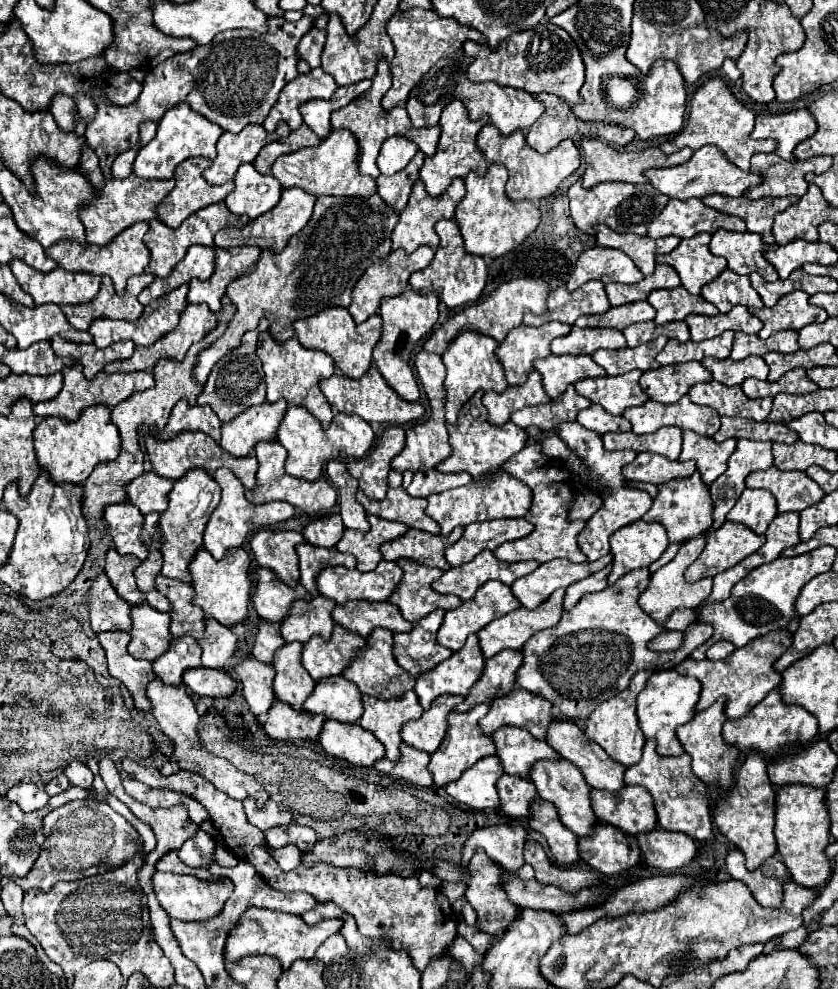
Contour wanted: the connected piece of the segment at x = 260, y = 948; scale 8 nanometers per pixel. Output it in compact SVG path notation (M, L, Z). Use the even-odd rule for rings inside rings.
M249 907L241 915L239 925L227 937L225 959L227 961L237 961L237 959L241 959L245 955L271 955L271 957L277 957L281 961L283 969L289 969L291 963L297 961L297 959L313 959L317 947L327 937L339 933L341 927L343 927L341 917L321 919L315 925L307 925L299 915L287 915L287 913L281 913L281 911Z

